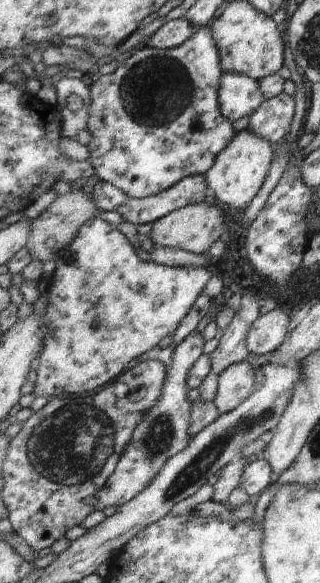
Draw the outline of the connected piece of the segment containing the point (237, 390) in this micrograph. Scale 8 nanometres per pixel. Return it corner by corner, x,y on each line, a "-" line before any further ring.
247,361
229,367
219,375
218,393
214,403
222,414
238,409
255,393
255,371

